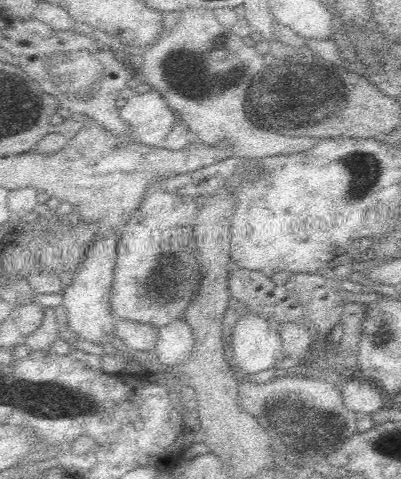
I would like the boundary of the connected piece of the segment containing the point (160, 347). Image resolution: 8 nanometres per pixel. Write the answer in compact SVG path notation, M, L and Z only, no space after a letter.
M174 318L167 326L159 327L159 340L157 340L157 356L159 360L151 365L161 371L181 364L192 351L194 343L193 333L188 322L183 318Z

